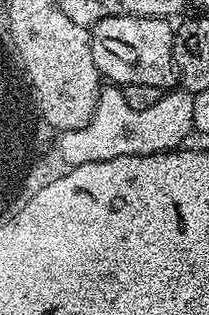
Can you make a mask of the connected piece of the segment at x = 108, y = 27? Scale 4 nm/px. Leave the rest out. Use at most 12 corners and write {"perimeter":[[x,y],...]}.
{"perimeter":[[152,16],[91,25],[104,81],[176,87],[175,28]]}

